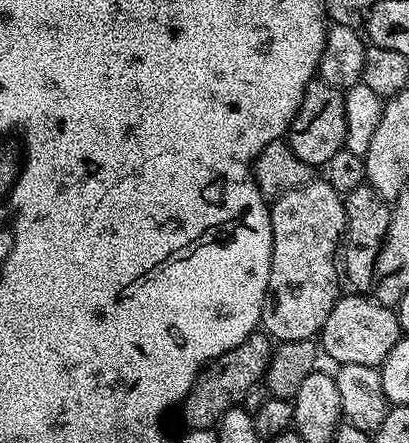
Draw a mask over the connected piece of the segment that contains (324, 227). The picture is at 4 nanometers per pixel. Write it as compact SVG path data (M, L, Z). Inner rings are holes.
M314 180L275 199L269 215L273 233L268 293L271 300L267 300L261 309L261 326L264 333L277 342L316 339L323 324L327 324L327 316L331 316L331 308L343 294L341 282L337 279L339 247L345 233L345 203L342 195L331 188L329 182Z

